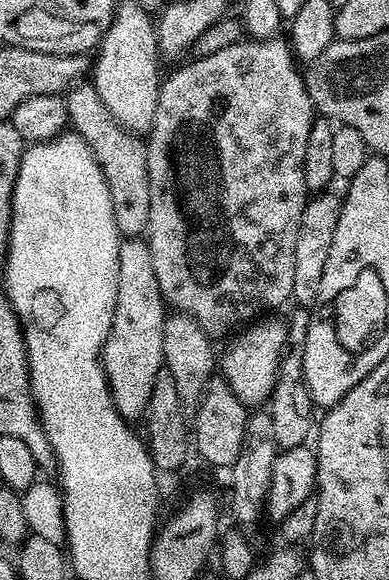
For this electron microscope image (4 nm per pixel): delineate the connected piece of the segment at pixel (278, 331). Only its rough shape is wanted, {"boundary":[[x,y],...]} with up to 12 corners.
{"boundary":[[244,326],[221,355],[222,382],[244,405],[270,400],[289,327]]}

